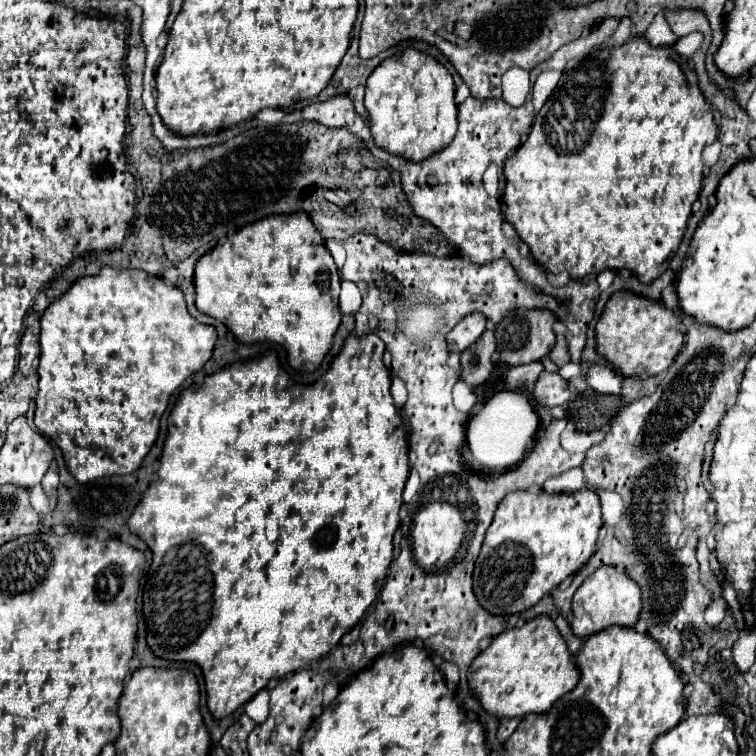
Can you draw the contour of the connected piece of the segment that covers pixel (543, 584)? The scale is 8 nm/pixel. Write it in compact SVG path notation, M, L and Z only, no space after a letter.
M583 488L573 496L547 494L543 490L519 490L507 494L495 510L493 522L483 540L483 548L475 560L473 592L477 596L477 602L493 616L509 616L529 610L567 576L575 574L581 566L587 564L595 552L601 526L601 504L599 496L593 490Z

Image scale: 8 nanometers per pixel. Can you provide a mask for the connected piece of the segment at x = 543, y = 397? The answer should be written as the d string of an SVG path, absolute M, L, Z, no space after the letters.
M541 372L531 396L541 406L547 406L547 408L561 406L569 402L569 396L571 396L569 382L563 380L557 372Z

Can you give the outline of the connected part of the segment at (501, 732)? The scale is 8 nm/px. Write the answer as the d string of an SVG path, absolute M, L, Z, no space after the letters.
M513 718L513 720L501 720L501 724L499 724L499 730L497 730L497 740L499 742L505 742L511 734L513 734L513 730L519 726L519 722L521 722L521 718Z

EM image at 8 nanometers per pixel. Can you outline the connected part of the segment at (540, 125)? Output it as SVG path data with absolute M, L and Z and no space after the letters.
M633 38L625 42L623 46L605 48L605 50L593 50L579 66L577 70L565 72L559 80L553 94L547 98L541 112L535 116L533 128L529 132L529 138L525 144L521 144L507 160L505 160L505 192L501 196L501 202L507 206L505 220L515 228L521 242L525 242L531 250L531 256L535 262L543 264L543 268L551 274L559 274L561 270L567 270L573 280L581 280L585 276L597 276L603 270L629 270L633 272L643 284L651 284L655 278L659 278L667 268L671 256L677 252L685 228L687 218L691 216L691 206L699 198L701 190L701 174L703 174L703 160L701 152L705 146L713 144L717 140L717 126L713 122L711 112L705 110L705 98L699 88L689 88L685 82L685 74L681 72L679 64L673 60L673 48L653 48L643 38Z

